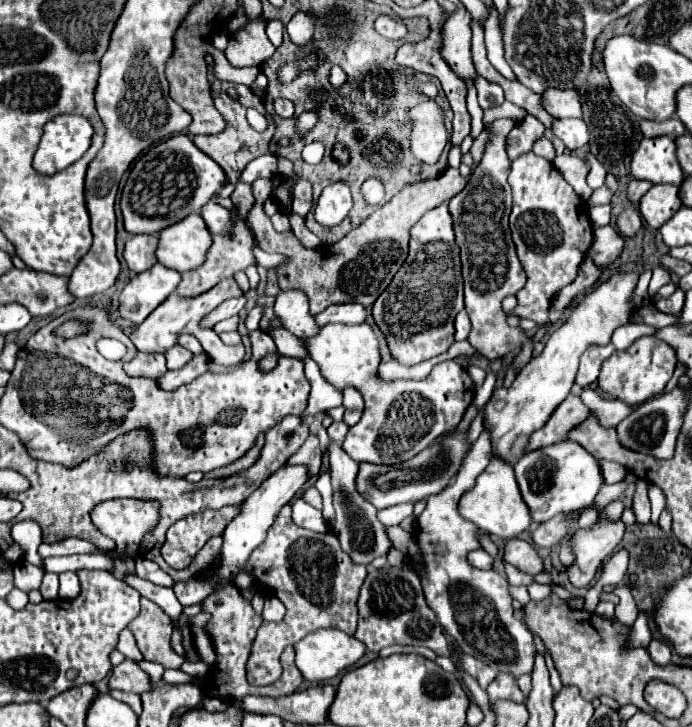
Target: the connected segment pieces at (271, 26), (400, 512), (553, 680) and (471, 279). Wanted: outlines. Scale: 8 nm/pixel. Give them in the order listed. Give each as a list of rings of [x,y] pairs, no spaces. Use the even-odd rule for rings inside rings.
[[[270,19],[266,27],[266,34],[276,47],[282,43],[282,33],[284,33],[284,23],[280,19]]]
[[[406,503],[404,505],[394,505],[394,507],[388,507],[388,509],[378,511],[378,517],[380,517],[380,521],[386,527],[392,527],[392,525],[398,525],[408,515],[412,515],[412,509],[414,509],[414,505],[406,505]]]
[[[545,648],[544,658],[545,658],[546,666],[548,668],[549,674],[550,674],[550,683],[553,688],[554,696],[555,696],[562,688],[560,676],[559,676],[558,672],[556,671],[552,658],[549,654],[549,651],[546,648]]]
[[[502,118],[488,123],[484,129],[488,131],[488,145],[484,147],[484,155],[478,167],[468,177],[468,185],[450,199],[450,213],[456,233],[456,245],[460,247],[462,259],[462,277],[464,277],[464,303],[468,317],[472,321],[472,331],[468,335],[470,345],[486,359],[500,359],[510,353],[518,353],[511,363],[519,372],[532,358],[533,344],[543,340],[547,333],[542,327],[542,337],[524,337],[520,327],[508,327],[506,313],[500,307],[500,301],[508,295],[518,293],[526,275],[516,257],[516,249],[510,237],[508,215],[512,205],[512,193],[508,185],[510,159],[506,153],[506,137],[512,131],[515,122]]]

